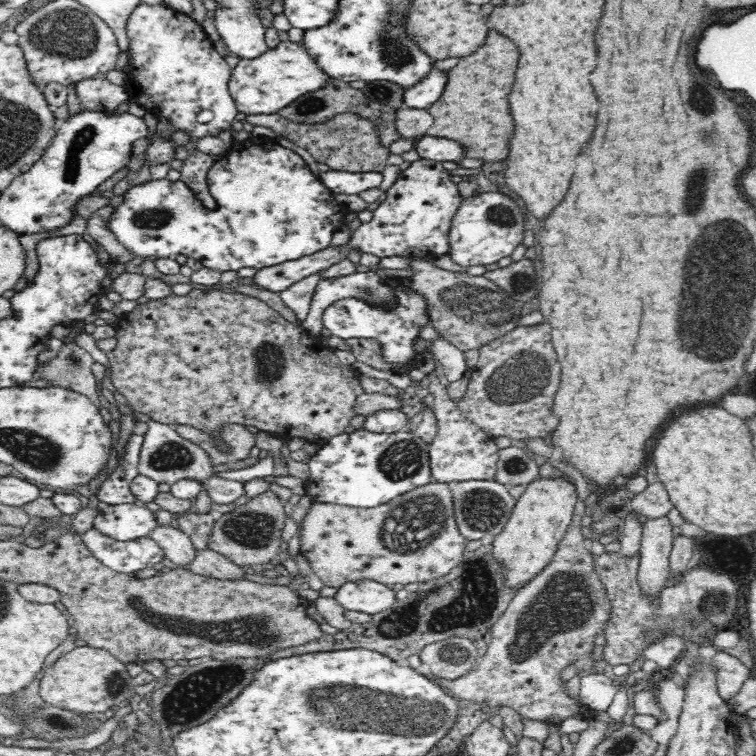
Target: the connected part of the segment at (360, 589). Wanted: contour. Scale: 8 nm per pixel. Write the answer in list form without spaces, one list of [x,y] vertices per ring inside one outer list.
[[[365,579],[342,584],[333,598],[347,611],[369,615],[386,611],[397,602],[394,590],[374,580]]]

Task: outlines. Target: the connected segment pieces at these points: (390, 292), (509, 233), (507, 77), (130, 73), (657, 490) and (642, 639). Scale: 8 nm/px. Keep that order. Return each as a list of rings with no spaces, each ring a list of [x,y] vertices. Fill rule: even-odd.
[[[376,271],[355,272],[346,276],[322,279],[316,285],[316,290],[310,301],[308,316],[306,320],[300,322],[301,327],[306,329],[310,335],[322,337],[320,330],[323,327],[323,312],[330,304],[334,304],[336,300],[344,298],[357,298],[358,300],[367,302],[370,306],[379,306],[384,310],[392,310],[394,306],[398,306],[396,297],[394,297],[394,289],[376,275]]]
[[[482,192],[463,197],[450,222],[450,241],[447,255],[460,266],[494,264],[514,252],[524,239],[524,210],[504,193]]]
[[[490,27],[486,44],[478,52],[461,58],[456,66],[450,69],[448,82],[440,100],[429,109],[434,118],[433,126],[427,131],[428,136],[450,138],[462,144],[466,157],[494,163],[508,156],[508,134],[512,136],[514,120],[508,108],[508,94],[514,84],[518,64],[518,48],[494,32]]]
[[[140,3],[126,21],[126,36],[129,52],[132,55],[132,63],[127,68],[125,85],[130,102],[139,104],[158,118],[165,118],[175,131],[182,130],[189,135],[193,145],[202,136],[216,136],[221,131],[232,127],[238,110],[234,98],[228,91],[231,69],[224,59],[225,53],[210,40],[200,23],[192,19],[189,14],[178,12],[172,7]],[[203,110],[214,113],[214,118],[206,124],[197,120],[198,114]]]
[[[658,480],[635,494],[631,500],[631,507],[635,514],[644,516],[648,521],[666,516],[675,506],[670,500],[668,491]]]
[[[621,551],[604,552],[594,559],[594,571],[602,581],[608,595],[608,603],[612,607],[610,620],[603,634],[606,644],[602,646],[602,658],[610,666],[631,665],[634,660],[640,658],[640,650],[652,645],[654,641],[662,640],[664,636],[681,637],[683,631],[689,632],[696,625],[701,627],[704,620],[712,623],[716,633],[730,628],[730,622],[738,608],[738,586],[728,576],[714,572],[712,568],[708,570],[706,564],[697,564],[691,572],[680,577],[670,574],[670,586],[662,590],[658,597],[652,597],[644,595],[638,585],[638,568],[639,552],[632,557],[622,557]]]

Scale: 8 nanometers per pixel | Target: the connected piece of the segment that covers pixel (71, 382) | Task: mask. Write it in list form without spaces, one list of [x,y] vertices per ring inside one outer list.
[[[64,343],[56,358],[48,364],[39,364],[34,372],[36,378],[51,382],[54,387],[73,390],[87,396],[90,400],[98,400],[98,391],[92,374],[93,357],[77,344]]]

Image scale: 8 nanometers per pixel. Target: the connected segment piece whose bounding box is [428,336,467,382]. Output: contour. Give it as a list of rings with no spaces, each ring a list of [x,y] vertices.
[[[444,337],[434,339],[428,352],[434,357],[434,361],[440,362],[446,369],[446,377],[450,382],[460,380],[467,374],[464,352],[450,344]]]

